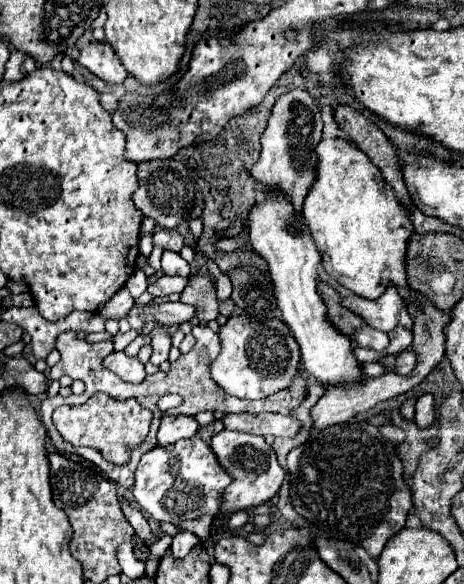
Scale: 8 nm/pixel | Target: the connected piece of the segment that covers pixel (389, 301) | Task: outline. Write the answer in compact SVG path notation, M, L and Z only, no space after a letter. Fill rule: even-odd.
M390 284L386 292L378 300L366 300L356 294L344 298L344 306L368 320L368 324L376 330L390 332L396 326L406 326L412 328L412 316L408 314L406 302L398 294L398 288Z

